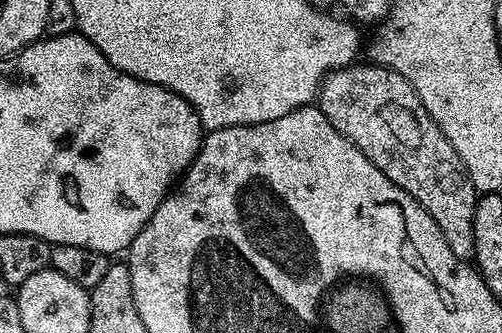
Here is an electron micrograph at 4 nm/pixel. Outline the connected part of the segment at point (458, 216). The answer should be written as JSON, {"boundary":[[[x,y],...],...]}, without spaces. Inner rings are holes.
{"boundary":[[[357,64],[331,70],[318,87],[316,105],[392,184],[408,192],[436,220],[436,228],[444,232],[444,240],[448,240],[448,246],[458,258],[473,259],[472,220],[479,195],[456,148],[448,144],[448,136],[440,132],[436,120],[428,116],[420,96],[416,96],[416,88],[400,72],[389,65]]]}

